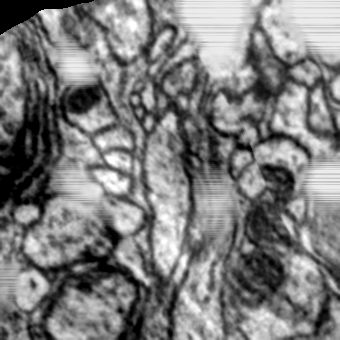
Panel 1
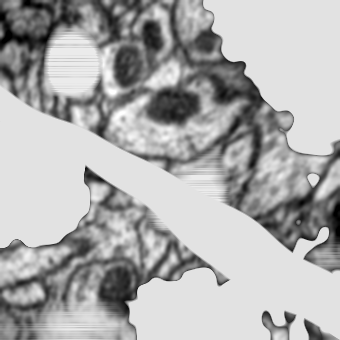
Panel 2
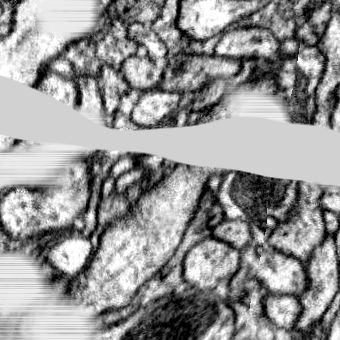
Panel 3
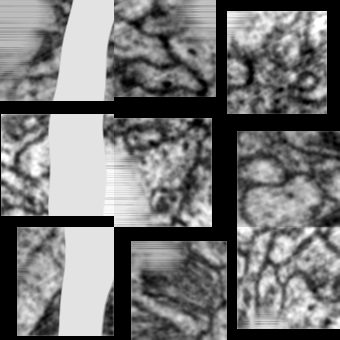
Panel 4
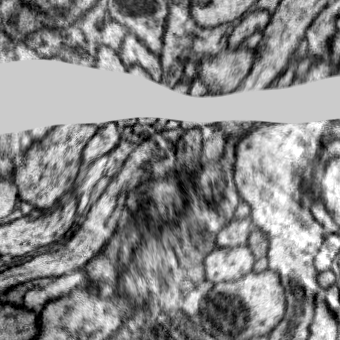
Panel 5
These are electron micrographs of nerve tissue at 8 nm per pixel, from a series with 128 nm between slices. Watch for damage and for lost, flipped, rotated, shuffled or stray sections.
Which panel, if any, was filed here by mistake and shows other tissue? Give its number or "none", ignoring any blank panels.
4

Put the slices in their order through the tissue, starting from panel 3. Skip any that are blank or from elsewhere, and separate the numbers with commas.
3, 5, 1, 2

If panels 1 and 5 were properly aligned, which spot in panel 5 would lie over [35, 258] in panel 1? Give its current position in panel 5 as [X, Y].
[18, 194]

